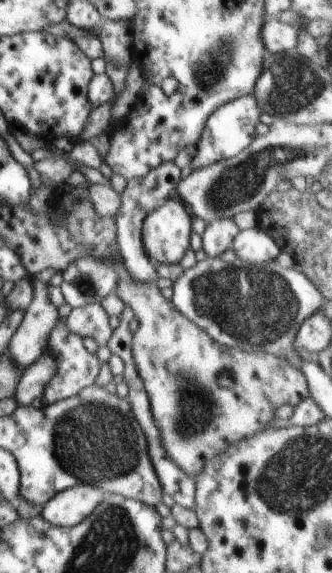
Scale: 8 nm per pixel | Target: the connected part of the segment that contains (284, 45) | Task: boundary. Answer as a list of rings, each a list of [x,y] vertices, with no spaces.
[[[278,19],[266,20],[261,27],[261,41],[269,55],[273,53],[293,53],[297,49],[298,30]]]

